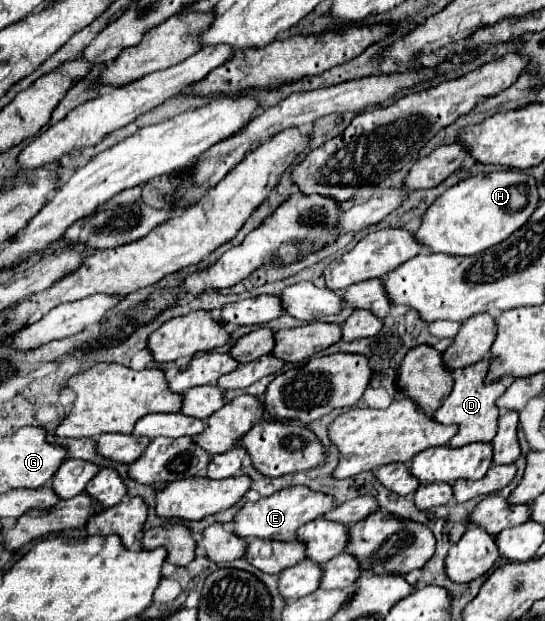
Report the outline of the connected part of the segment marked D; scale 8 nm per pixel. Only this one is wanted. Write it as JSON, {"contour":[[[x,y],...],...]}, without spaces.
{"contour":[[[491,358],[481,360],[479,364],[473,364],[469,368],[463,368],[455,374],[455,384],[451,394],[445,398],[443,406],[439,410],[433,412],[433,420],[439,424],[457,424],[457,434],[449,440],[449,446],[465,446],[465,444],[473,444],[473,442],[491,442],[495,436],[495,428],[497,428],[497,418],[499,418],[499,410],[495,408],[495,400],[505,392],[507,382],[499,380],[493,384],[483,384],[487,370],[489,370],[489,362]]]}

